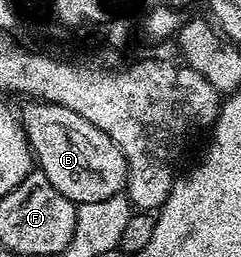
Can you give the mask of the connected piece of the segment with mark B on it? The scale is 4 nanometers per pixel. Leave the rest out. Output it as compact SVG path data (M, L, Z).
M27 100L22 104L24 106L23 110L21 109L21 121L31 145L34 161L41 173L70 202L80 204L109 200L126 191L129 181L127 160L121 152L121 148L117 148L114 140L105 132L101 132L101 128L97 128L97 124L89 124L89 120L85 120L85 116L52 102Z

